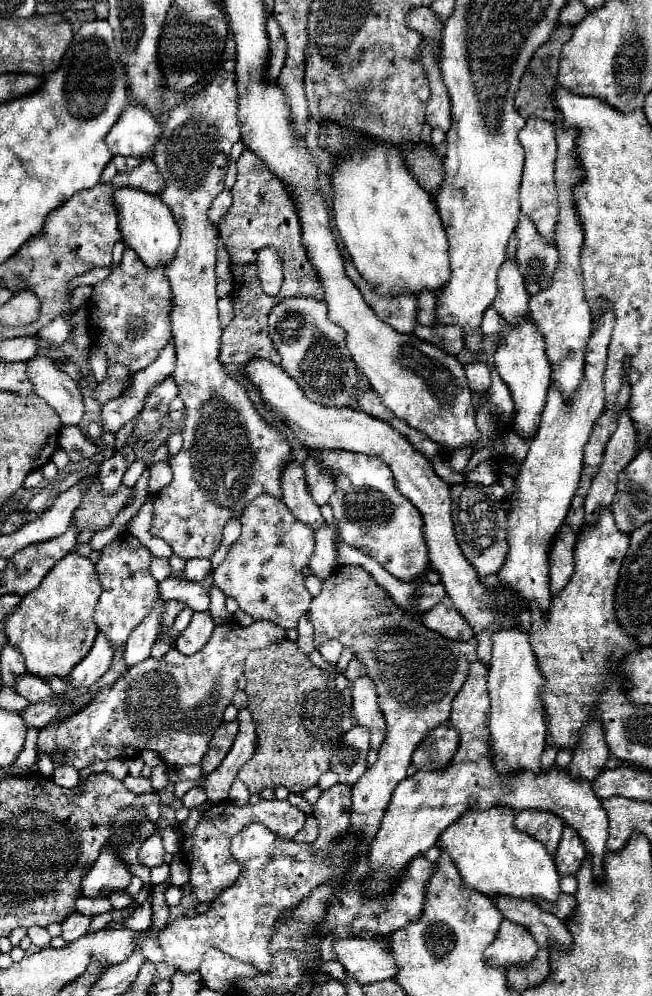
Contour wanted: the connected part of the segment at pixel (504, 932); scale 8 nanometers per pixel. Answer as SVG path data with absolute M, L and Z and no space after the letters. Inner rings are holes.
M502 921L494 943L484 951L484 959L492 967L526 967L534 961L536 953L538 945L526 929L520 925L510 925L510 921Z

